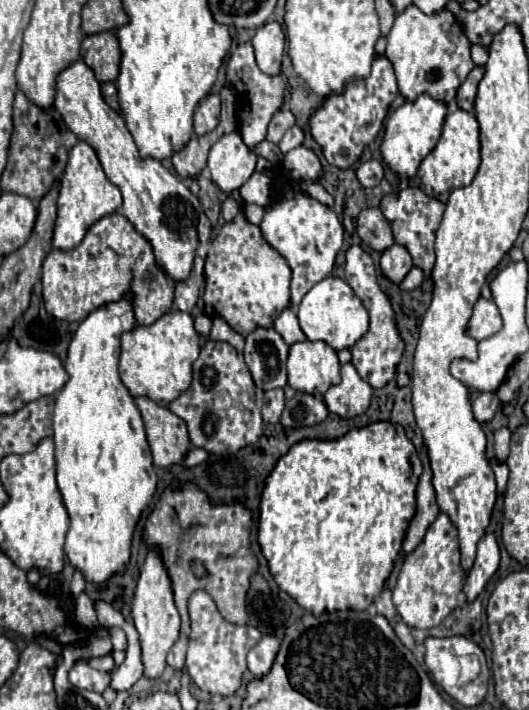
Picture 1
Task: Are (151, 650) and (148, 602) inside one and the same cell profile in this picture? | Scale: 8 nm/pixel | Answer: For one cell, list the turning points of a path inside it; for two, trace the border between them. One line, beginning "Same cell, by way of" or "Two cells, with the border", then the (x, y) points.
Same cell, by way of (150, 640)

